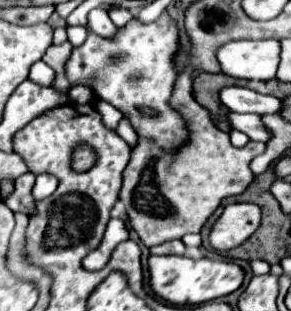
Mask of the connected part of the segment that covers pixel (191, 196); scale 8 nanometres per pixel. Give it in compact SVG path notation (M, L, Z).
M189 71L179 73L171 105L179 109L189 123L189 143L177 153L167 155L151 141L139 139L139 145L133 149L131 161L123 173L123 187L119 193L119 199L127 205L133 229L147 247L181 239L187 233L199 233L225 197L241 195L249 187L255 177L249 169L249 161L266 149L265 143L255 141L249 141L243 149L231 145L229 133L219 131L211 121L209 111L197 105Z

